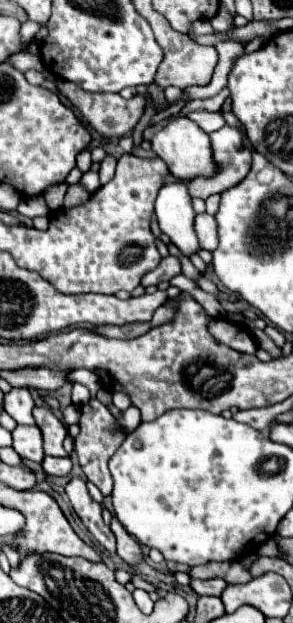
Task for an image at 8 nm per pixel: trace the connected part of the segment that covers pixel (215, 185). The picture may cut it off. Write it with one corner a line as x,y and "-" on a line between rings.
224,126
218,132
210,134
212,156
218,166
214,178
194,178
194,180
178,180
168,172
164,184
182,182
186,184
192,198
206,200
212,194
220,194
232,186
236,186
248,172
252,164
252,152
242,142
242,132
234,126

